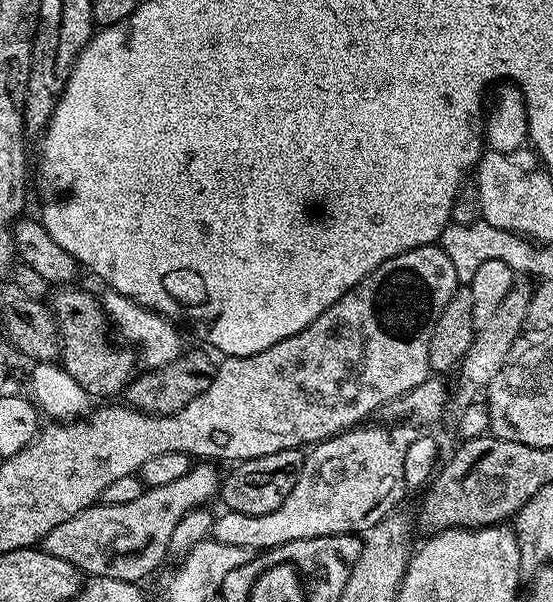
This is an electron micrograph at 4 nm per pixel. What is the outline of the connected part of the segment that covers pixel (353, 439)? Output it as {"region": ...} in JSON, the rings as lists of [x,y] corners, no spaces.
{"region":[[[361,424],[352,430],[328,438],[326,442],[318,442],[305,454],[303,472],[299,472],[299,480],[295,480],[295,488],[287,495],[287,500],[275,508],[275,512],[267,512],[263,516],[247,516],[234,510],[221,512],[214,517],[211,538],[221,544],[232,547],[247,548],[254,552],[273,550],[295,540],[318,538],[319,536],[335,536],[336,534],[364,535],[375,524],[382,522],[387,515],[394,513],[407,493],[403,480],[403,459],[407,456],[407,448],[419,437],[419,430],[413,424]]]}

